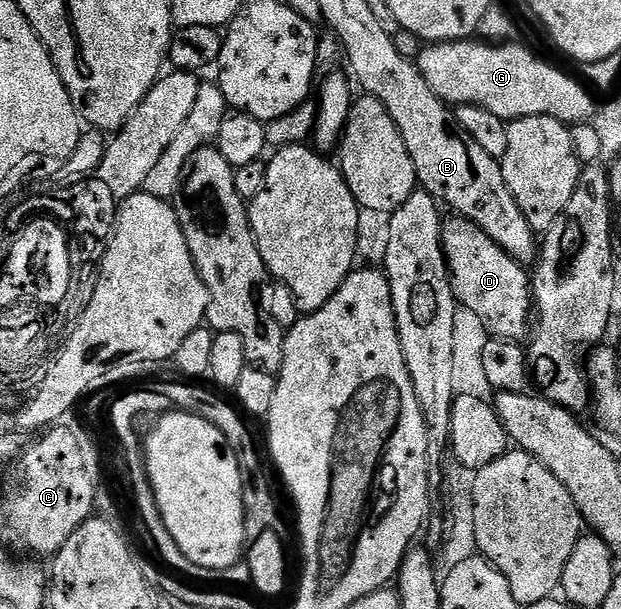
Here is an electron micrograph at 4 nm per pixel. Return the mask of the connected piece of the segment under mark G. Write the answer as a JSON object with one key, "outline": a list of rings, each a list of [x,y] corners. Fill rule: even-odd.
{"outline":[[[482,39],[431,43],[419,50],[417,64],[425,83],[429,83],[431,90],[442,101],[446,101],[448,106],[476,105],[485,111],[493,111],[493,115],[508,123],[526,117],[552,117],[568,127],[590,122],[595,113],[595,105],[587,94],[588,86],[582,80],[574,81],[557,66],[542,61],[525,46],[515,44],[488,43]]]}

